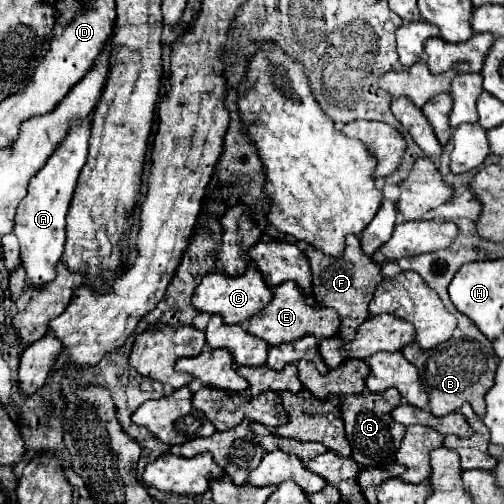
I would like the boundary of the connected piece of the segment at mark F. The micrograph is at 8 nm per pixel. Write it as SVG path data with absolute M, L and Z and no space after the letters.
M348 235L348 239L346 239L344 261L340 261L336 257L328 257L328 255L320 253L318 249L312 249L312 247L308 247L306 257L310 259L310 265L312 265L312 275L314 275L312 285L314 285L316 301L320 305L336 309L342 323L346 325L338 331L338 335L346 341L354 339L358 327L368 319L368 303L372 299L372 293L374 293L376 285L380 285L384 279L380 273L380 267L368 255L362 253L360 241L356 235Z

